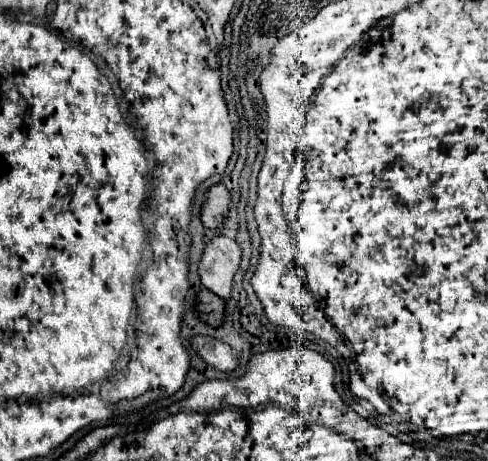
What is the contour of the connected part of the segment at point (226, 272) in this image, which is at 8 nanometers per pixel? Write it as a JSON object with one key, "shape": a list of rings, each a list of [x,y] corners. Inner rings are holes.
{"shape":[[[213,237],[199,259],[199,279],[205,289],[227,299],[233,287],[233,275],[239,269],[241,247],[235,239],[229,237]]]}

